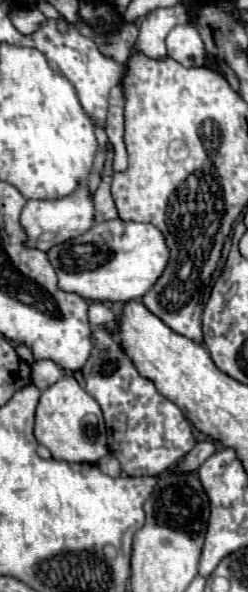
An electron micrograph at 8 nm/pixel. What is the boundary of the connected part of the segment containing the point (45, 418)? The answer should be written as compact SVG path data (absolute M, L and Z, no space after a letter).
M63 376L59 382L55 382L55 386L49 386L41 394L35 416L35 438L39 444L49 448L55 460L95 464L99 458L109 454L101 408L73 376Z

